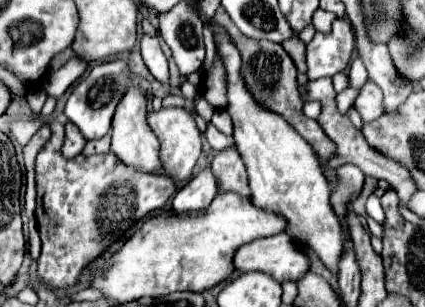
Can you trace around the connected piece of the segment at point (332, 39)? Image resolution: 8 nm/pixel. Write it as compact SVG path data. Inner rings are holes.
M334 21L332 31L328 35L316 33L314 39L306 47L306 77L334 77L344 71L350 63L352 51L356 47L356 35L352 25L344 21Z

